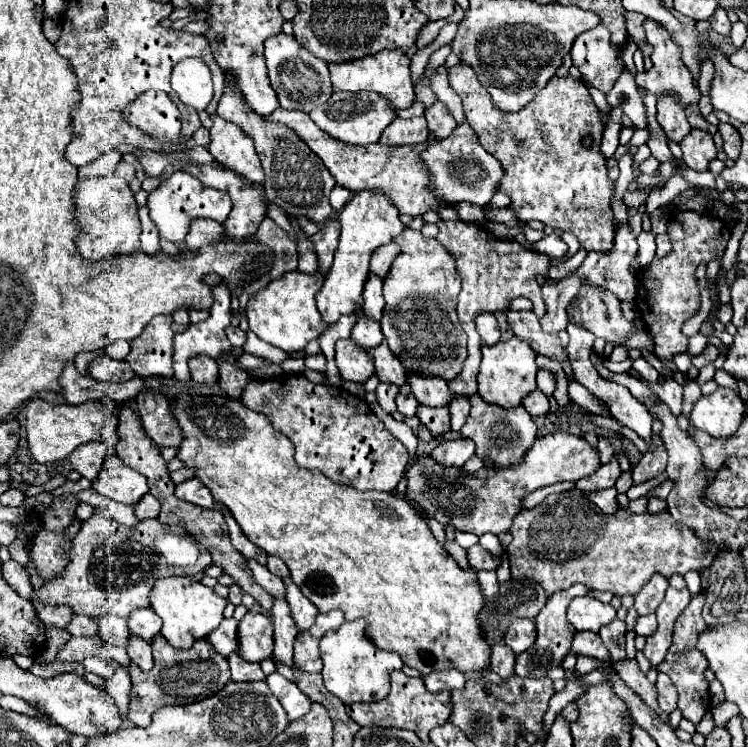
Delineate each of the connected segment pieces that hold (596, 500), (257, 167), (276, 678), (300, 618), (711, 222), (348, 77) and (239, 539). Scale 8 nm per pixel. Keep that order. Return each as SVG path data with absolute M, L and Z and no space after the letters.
M612 487L612 489L600 489L600 491L594 491L594 493L588 493L586 497L588 497L588 501L592 501L594 505L598 505L602 513L612 515L612 513L616 513L616 509L618 509L618 505L616 505L616 495L618 495L618 491L616 491L616 487Z
M212 115L212 129L210 129L210 145L208 145L208 151L222 163L222 165L228 165L230 169L234 169L236 173L240 173L242 177L246 177L248 181L252 183L264 183L264 171L262 171L262 165L260 165L260 159L254 151L254 143L252 139L234 123L228 123L224 121L222 117L218 115Z
M272 673L266 677L266 683L270 687L270 691L274 693L274 697L282 703L282 707L288 713L288 721L296 721L298 717L302 717L304 713L308 713L312 701L308 701L308 697L304 697L304 693L288 679L284 679L280 673Z
M284 577L282 579L284 585L286 585L286 601L290 603L290 609L292 609L292 617L296 621L296 627L298 629L306 629L308 625L312 625L312 621L316 619L316 605L312 605L304 595L302 591L292 583L290 577Z
M672 211L666 233L670 235L672 251L662 259L654 259L638 273L640 285L638 301L634 301L634 305L654 339L654 353L660 359L672 361L672 357L676 353L684 353L688 345L688 339L680 331L680 325L700 309L700 293L694 271L698 263L708 263L724 255L726 243L730 239L730 227L726 221L710 213Z
M376 53L376 57L362 57L360 61L348 61L344 65L328 65L332 75L332 85L350 93L378 93L390 103L394 111L412 107L414 85L410 79L410 59L404 53Z
M220 507L220 513L222 513L224 519L226 519L232 545L234 545L244 557L252 557L252 559L256 559L256 561L260 561L260 563L266 563L266 553L264 553L260 547L256 547L256 545L242 533L242 529L240 529L240 525L236 523L236 519L232 517L232 513L230 513L226 507Z

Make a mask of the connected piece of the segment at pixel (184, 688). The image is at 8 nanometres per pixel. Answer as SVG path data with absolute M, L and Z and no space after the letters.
M158 633L152 639L152 653L154 667L150 671L142 671L134 663L130 663L128 667L128 673L132 677L128 719L134 727L148 727L152 713L164 705L182 705L210 697L230 681L226 657L216 653L216 649L206 639L196 639L190 649L176 649L168 645L168 641L164 641L164 637Z

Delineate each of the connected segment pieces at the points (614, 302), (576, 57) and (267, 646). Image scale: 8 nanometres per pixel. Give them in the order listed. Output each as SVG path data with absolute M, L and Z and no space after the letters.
M588 283L578 289L578 295L566 307L570 323L614 345L621 344L621 338L627 331L626 322L612 323L613 319L623 316L619 311L619 299L615 294L610 291L602 291L600 287L588 285Z
M598 25L596 29L576 37L570 55L584 81L600 89L604 95L614 87L624 69L620 49L612 45L610 31L604 29L604 25Z
M248 611L238 625L238 655L246 661L260 663L272 655L274 629L270 617Z

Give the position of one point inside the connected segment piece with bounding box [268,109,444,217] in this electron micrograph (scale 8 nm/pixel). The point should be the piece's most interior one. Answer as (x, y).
(398, 172)

